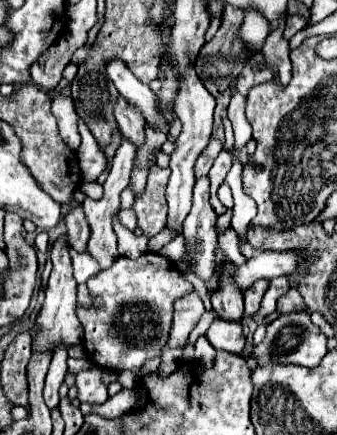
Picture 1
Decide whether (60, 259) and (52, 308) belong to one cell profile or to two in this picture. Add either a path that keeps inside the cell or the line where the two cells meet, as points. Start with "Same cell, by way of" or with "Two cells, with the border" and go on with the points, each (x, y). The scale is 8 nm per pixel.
Same cell, by way of (62, 284)

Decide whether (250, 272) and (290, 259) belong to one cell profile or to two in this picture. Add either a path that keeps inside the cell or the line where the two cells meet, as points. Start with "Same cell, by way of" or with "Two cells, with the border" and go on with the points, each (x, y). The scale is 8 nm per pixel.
Same cell, by way of (270, 262)

